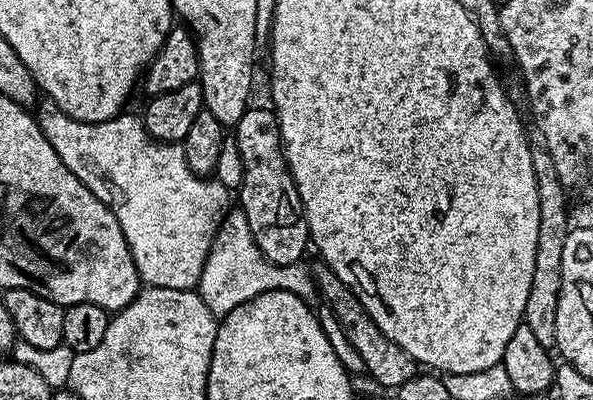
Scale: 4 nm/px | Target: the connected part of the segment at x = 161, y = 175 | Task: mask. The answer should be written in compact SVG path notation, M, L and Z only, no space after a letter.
M44 102L39 105L38 119L40 121L40 129L42 134L46 134L46 138L50 142L50 146L54 146L54 150L58 154L58 158L62 158L62 162L67 168L82 181L93 194L106 205L114 214L114 218L118 218L118 222L122 226L122 234L126 238L126 242L132 251L134 258L134 266L138 270L141 281L149 288L165 288L166 290L193 290L197 287L199 276L202 274L202 266L206 266L206 258L210 254L210 246L214 242L214 234L218 230L218 226L224 220L225 212L229 211L228 196L230 190L226 186L222 186L214 178L205 178L196 176L194 170L190 170L190 166L186 162L186 154L184 153L183 143L165 142L163 140L153 140L151 134L146 130L143 119L139 115L128 116L129 114L121 114L106 122L78 122L74 118L70 118L62 110L58 110L58 106L51 102Z

